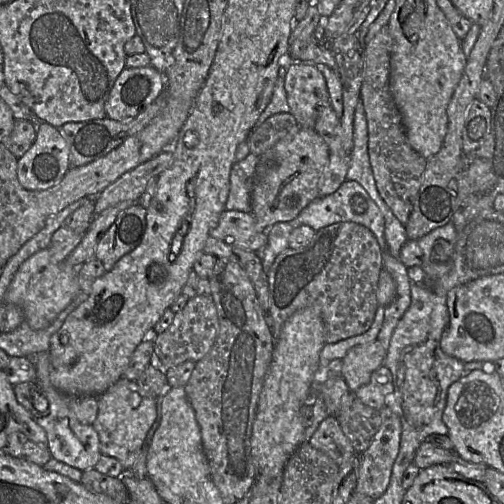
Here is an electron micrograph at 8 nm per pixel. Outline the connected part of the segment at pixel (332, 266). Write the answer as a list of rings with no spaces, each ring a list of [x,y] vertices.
[[[356,222],[328,225],[316,231],[306,247],[286,249],[275,258],[267,273],[268,313],[273,319],[274,340],[288,318],[307,307],[319,308],[325,343],[336,343],[366,332],[379,306],[377,288],[382,269],[383,255],[376,236]]]

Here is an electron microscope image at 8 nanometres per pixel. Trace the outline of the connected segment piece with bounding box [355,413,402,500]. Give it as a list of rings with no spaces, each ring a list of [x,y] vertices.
[[[387,413],[369,448],[363,453],[358,453],[359,469],[355,493],[361,493],[374,500],[384,494],[399,453],[401,431],[399,417]]]

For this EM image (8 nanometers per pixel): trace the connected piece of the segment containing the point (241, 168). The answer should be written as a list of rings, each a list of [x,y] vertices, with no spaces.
[[[250,152],[246,158],[233,164],[225,209],[241,212],[251,211],[252,179],[258,157]]]

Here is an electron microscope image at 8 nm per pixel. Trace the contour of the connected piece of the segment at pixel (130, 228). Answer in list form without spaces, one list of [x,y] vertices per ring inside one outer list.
[[[141,204],[128,207],[118,214],[115,222],[99,240],[96,246],[95,258],[103,264],[105,271],[110,271],[121,257],[140,244],[146,229],[146,213],[147,208]]]

